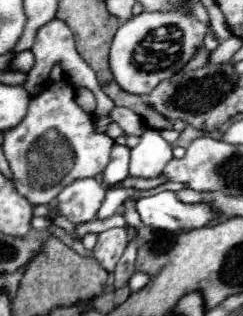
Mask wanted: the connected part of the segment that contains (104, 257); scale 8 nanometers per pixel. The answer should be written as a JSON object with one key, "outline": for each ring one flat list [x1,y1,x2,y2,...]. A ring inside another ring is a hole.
{"outline":[[112,228,110,231,104,231,98,235,98,243,92,253,106,271,114,271,126,245,128,245,126,228]]}

